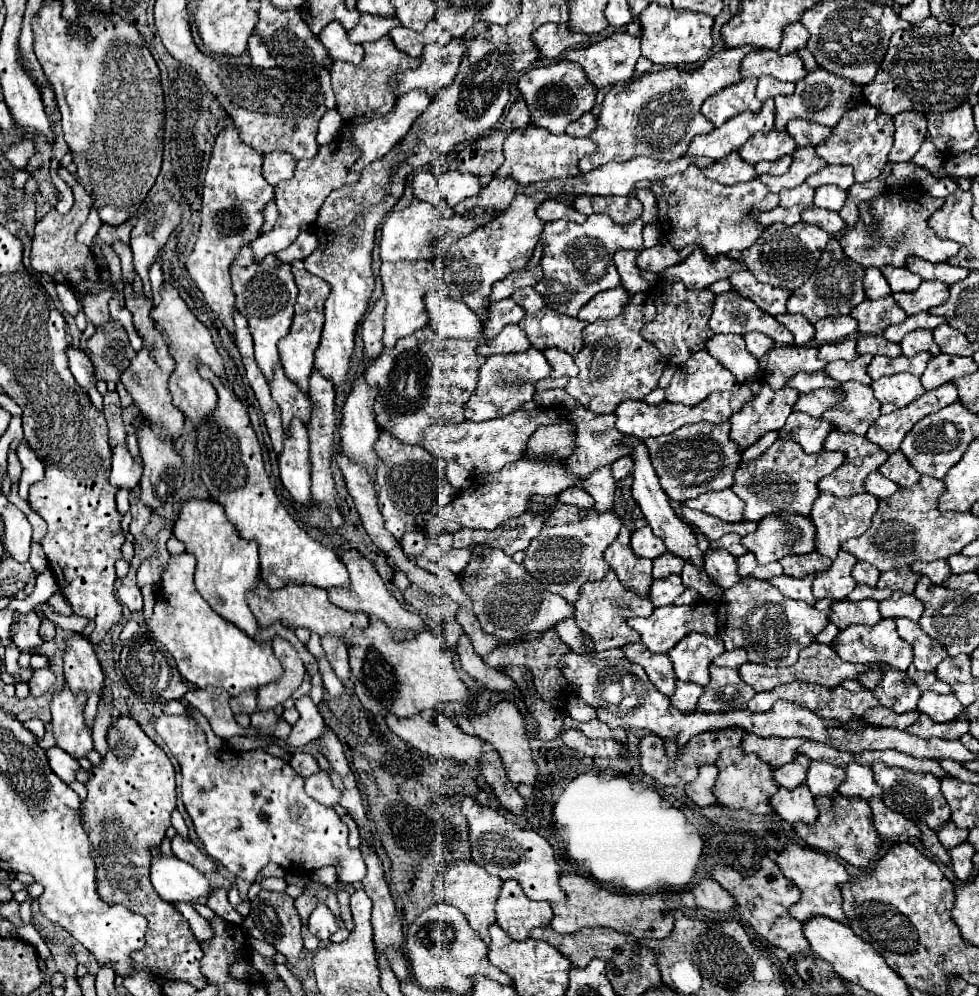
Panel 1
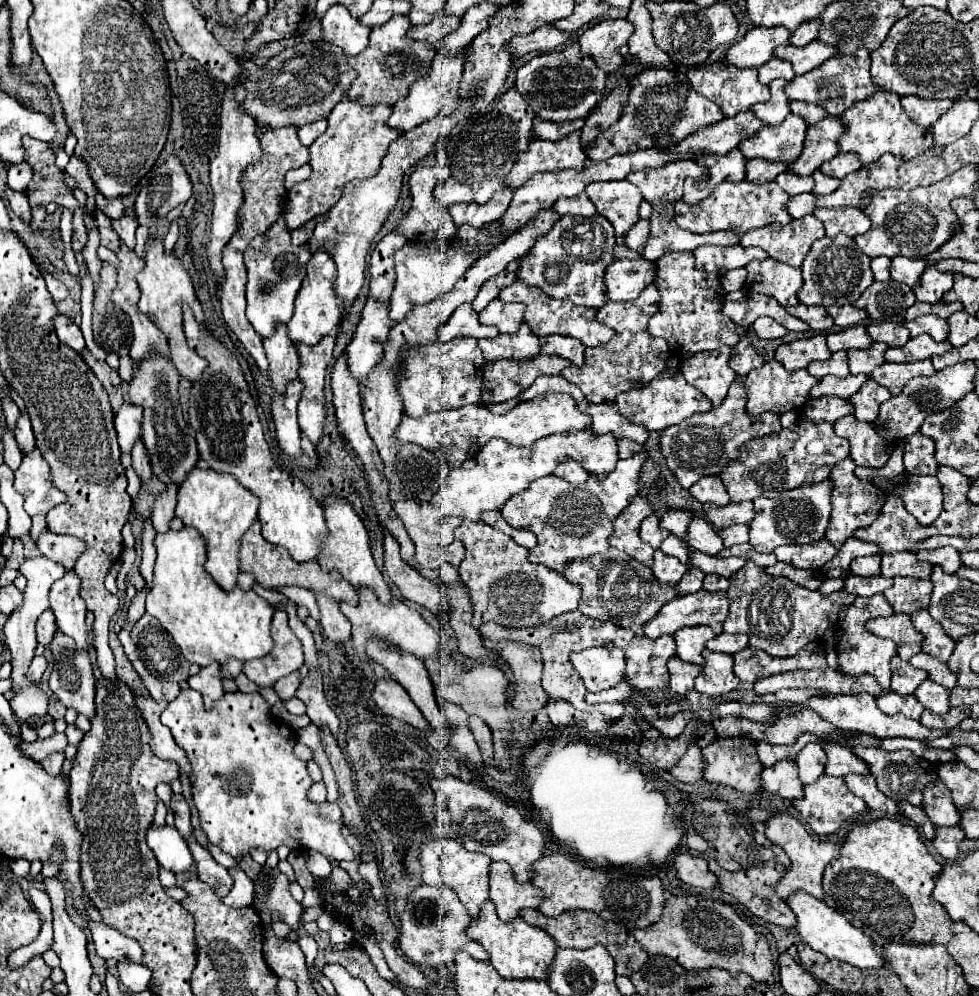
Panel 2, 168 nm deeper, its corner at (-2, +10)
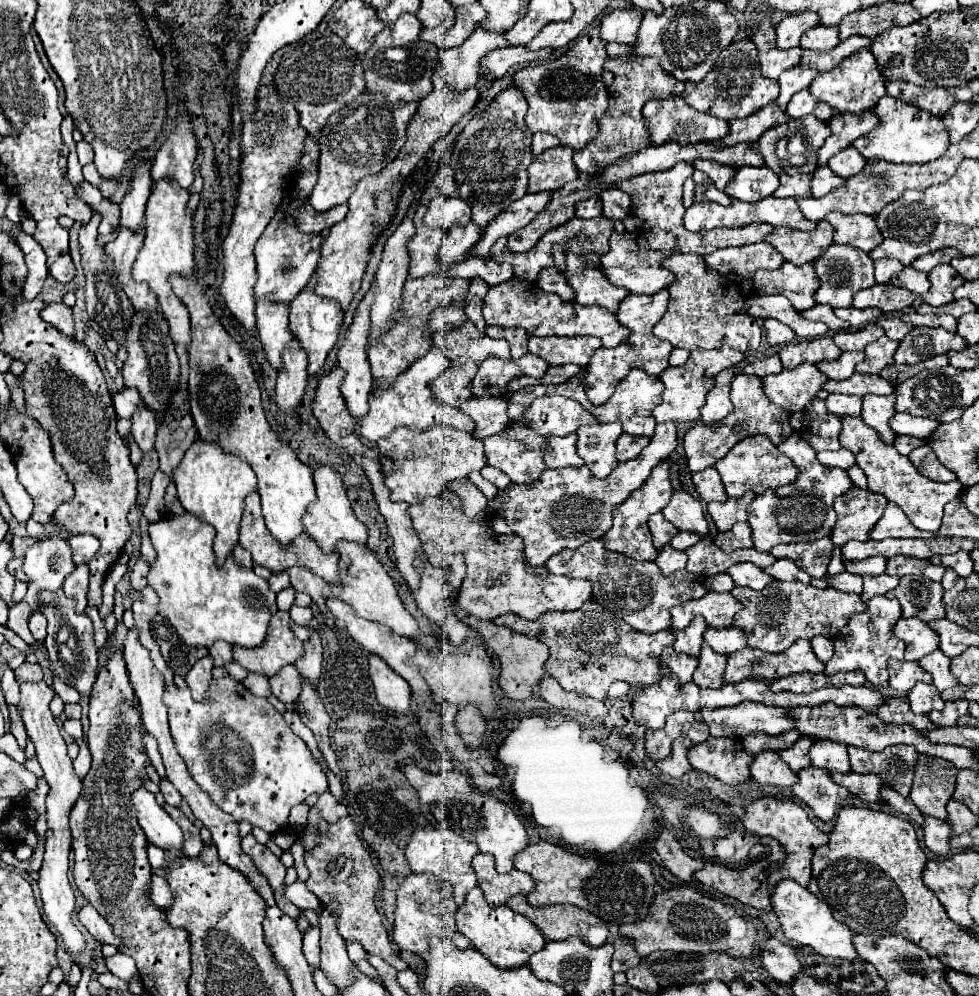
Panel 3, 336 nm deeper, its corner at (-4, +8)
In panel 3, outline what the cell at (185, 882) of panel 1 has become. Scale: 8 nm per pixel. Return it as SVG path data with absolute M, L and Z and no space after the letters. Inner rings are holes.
M138 789L136 793L132 793L132 801L138 809L138 823L144 829L148 841L162 851L174 851L182 855L182 831L172 821L172 817L168 817L168 813L156 803L156 797L146 789Z

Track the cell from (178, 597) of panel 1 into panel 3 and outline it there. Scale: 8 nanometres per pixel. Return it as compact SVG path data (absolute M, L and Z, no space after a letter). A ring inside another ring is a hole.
M166 515L160 521L150 525L150 539L158 553L154 565L148 573L148 585L152 585L158 593L158 615L170 621L170 625L176 629L180 641L190 647L206 647L210 649L214 641L226 641L230 645L240 647L260 647L266 639L268 621L278 611L276 607L276 593L270 591L268 581L258 577L254 571L242 569L234 557L228 557L224 567L216 567L216 557L212 551L214 531L206 523L200 523L194 515Z

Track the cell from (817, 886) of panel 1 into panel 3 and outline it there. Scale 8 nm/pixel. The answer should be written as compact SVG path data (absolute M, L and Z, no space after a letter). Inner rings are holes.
M758 799L746 807L746 815L742 817L742 823L748 833L760 835L760 837L764 837L764 835L774 837L786 849L784 865L778 871L774 871L768 879L770 887L776 887L784 879L792 879L792 881L800 883L802 887L808 887L808 883L812 879L812 855L814 855L816 847L822 847L828 843L828 835L824 835L822 831L816 829L816 825L808 819L806 811L800 805L796 805L792 801Z

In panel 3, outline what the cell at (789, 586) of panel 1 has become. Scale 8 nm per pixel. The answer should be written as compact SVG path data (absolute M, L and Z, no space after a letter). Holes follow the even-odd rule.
M778 559L774 565L764 569L764 573L772 575L774 579L780 579L780 581L800 581L806 585L812 581L812 577L806 571L802 571L800 567L796 567L796 563L792 559Z

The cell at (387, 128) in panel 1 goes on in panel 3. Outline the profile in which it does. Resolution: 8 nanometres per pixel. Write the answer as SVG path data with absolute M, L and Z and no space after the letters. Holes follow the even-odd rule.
M476 29L462 45L444 49L442 65L450 89L456 93L466 93L472 87L476 89L480 79L480 59L498 47L508 47L504 33Z

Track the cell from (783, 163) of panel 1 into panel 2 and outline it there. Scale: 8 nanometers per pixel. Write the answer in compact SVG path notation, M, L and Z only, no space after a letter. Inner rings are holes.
M750 159L746 163L746 179L748 181L754 181L754 183L766 183L766 181L774 181L786 169L788 169L788 165L784 165L784 163Z

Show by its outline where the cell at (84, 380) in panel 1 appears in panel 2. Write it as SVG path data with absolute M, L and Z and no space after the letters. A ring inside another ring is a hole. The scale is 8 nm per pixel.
M58 313L58 317L54 317L54 331L64 345L72 347L78 353L84 349L84 337L82 337L80 327L64 313Z

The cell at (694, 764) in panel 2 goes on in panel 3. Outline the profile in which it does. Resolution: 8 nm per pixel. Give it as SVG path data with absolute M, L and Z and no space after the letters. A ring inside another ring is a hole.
M688 737L676 739L676 743L672 745L672 755L668 759L662 759L658 763L660 771L666 773L666 775L670 775L670 777L682 777L682 775L690 773L692 771L692 765L688 761L688 751L692 749L692 745L694 743Z

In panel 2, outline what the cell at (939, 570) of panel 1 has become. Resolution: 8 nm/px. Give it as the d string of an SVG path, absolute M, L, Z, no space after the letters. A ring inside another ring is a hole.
M954 547L932 549L932 551L926 551L926 555L928 555L928 561L930 561L932 565L940 565L946 573L956 573L956 571L962 567L960 553L958 553Z

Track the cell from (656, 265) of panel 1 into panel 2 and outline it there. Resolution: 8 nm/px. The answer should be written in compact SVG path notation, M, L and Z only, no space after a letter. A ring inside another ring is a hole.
M682 159L682 161L668 163L668 165L660 167L660 169L644 169L644 171L630 173L630 177L626 177L630 183L634 183L640 189L644 201L648 201L652 205L650 237L648 237L646 247L644 247L644 257L648 261L658 261L658 257L666 255L668 251L694 251L701 245L720 245L720 247L726 247L726 245L738 245L740 243L740 237L736 233L730 233L730 231L695 234L688 230L680 229L676 225L676 221L674 221L674 201L680 199L680 195L682 195L684 179L686 177L692 177L692 175L697 175L699 184L706 181L705 168L703 166L698 165L692 159ZM718 235L722 235L722 239Z

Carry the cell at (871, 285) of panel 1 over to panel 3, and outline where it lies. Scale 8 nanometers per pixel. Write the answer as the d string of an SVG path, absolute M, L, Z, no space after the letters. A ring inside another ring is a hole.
M876 259L874 269L876 269L876 283L888 283L892 275L902 271L896 259Z

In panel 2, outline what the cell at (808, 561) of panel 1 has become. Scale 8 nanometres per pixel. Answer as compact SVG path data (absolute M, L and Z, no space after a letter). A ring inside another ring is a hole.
M820 539L808 545L782 545L774 549L774 555L778 561L790 563L798 569L822 569L822 565L836 555L836 549L830 541Z

